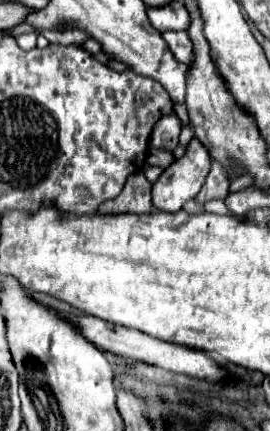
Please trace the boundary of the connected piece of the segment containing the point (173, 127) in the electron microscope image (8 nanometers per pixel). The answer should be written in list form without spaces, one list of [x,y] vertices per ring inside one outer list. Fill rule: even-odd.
[[[175,114],[163,116],[153,128],[151,146],[163,150],[175,150],[179,144],[179,132],[181,132],[181,120]]]

